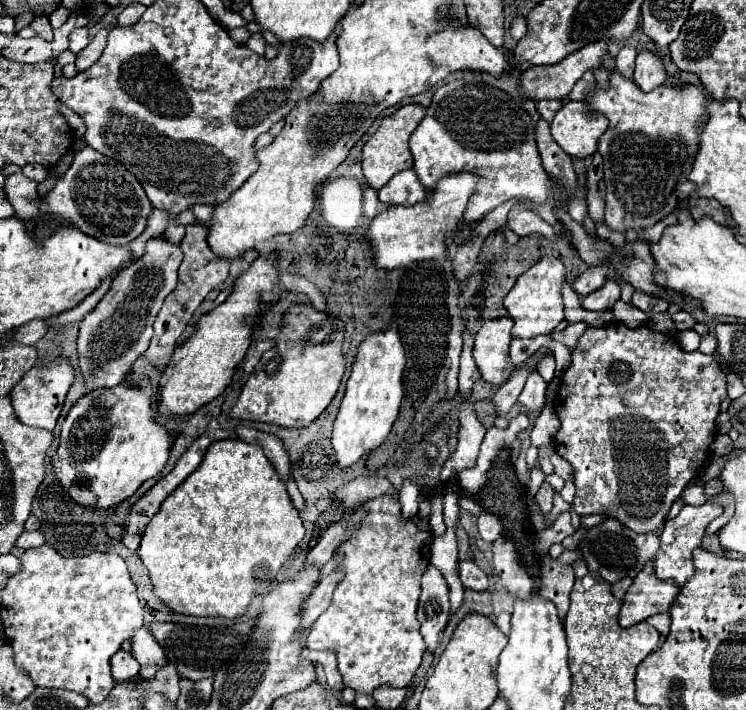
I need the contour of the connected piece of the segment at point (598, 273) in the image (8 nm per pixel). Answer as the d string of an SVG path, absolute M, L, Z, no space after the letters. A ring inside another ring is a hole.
M606 266L588 268L586 272L582 272L582 274L574 280L574 284L572 284L574 292L576 292L578 296L588 296L590 292L598 290L598 288L606 282L606 272L608 272Z

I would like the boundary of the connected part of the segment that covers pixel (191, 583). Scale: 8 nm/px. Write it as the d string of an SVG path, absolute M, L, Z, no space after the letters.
M220 440L214 442L210 446L210 450L206 452L202 464L198 466L198 470L194 470L194 474L190 474L190 478L186 478L186 482L182 482L182 486L178 486L178 490L174 490L174 494L170 494L166 498L166 502L162 504L160 512L150 520L150 526L144 530L142 534L142 542L138 548L138 556L142 560L142 564L148 570L150 582L154 586L156 596L176 614L186 614L186 616L222 616L222 618L240 618L250 600L254 596L260 596L262 592L266 592L266 588L276 580L276 574L280 570L280 566L290 558L290 554L294 552L294 548L300 544L300 540L304 538L304 526L300 520L298 510L294 508L284 482L280 480L280 476L276 474L272 462L264 456L262 446L258 444L248 444L242 440Z

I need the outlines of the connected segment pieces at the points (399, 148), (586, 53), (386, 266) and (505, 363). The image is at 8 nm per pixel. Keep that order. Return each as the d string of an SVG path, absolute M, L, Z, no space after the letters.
M406 104L402 108L398 108L392 116L386 116L380 124L380 128L370 136L370 140L364 146L364 158L362 158L362 170L364 176L368 180L368 184L372 188L382 188L394 174L398 174L400 170L412 168L412 154L410 154L410 146L408 140L412 136L412 132L416 130L418 122L424 118L424 108L420 104Z
M590 42L586 44L582 50L566 56L562 62L554 64L554 66L546 66L546 68L528 68L526 72L520 74L520 86L522 86L522 94L524 98L528 100L564 100L564 96L572 90L572 86L576 84L576 80L586 72L586 70L592 70L594 72L594 78L598 82L598 86L602 90L608 88L608 78L610 78L610 72L602 66L602 60L604 60L604 54L608 52L608 42Z
M462 172L460 174L450 174L450 176L446 176L446 178L440 180L438 190L428 192L426 202L422 202L422 206L420 204L418 206L410 206L410 208L392 206L390 210L386 210L380 216L376 216L372 220L370 230L368 230L368 246L374 252L378 268L382 268L382 270L394 270L396 266L402 266L402 264L408 264L408 262L432 260L432 258L444 260L444 254L446 254L446 232L454 232L456 234L460 230L458 222L462 222L464 208L468 204L468 198L470 198L476 182L478 182L478 178L474 174L462 174Z
M496 318L484 322L480 332L476 334L474 360L482 374L482 380L492 386L504 384L514 370L514 364L508 356L508 346L512 340L510 330L510 318Z

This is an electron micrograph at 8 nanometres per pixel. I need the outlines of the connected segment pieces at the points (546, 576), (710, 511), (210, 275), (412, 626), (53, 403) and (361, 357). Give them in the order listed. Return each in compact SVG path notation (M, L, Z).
M564 550L554 564L548 564L548 556L542 562L542 574L540 574L540 590L538 596L546 598L550 602L556 604L558 608L558 616L564 622L564 616L568 612L570 606L570 590L574 586L574 568L572 562L580 558L580 550Z
M706 502L702 506L686 504L676 518L666 520L664 530L660 534L660 550L654 556L654 572L660 580L674 580L678 586L684 586L684 582L694 574L692 550L700 546L706 526L720 514L722 514L722 506L712 502Z
M202 224L186 226L186 234L180 242L180 248L184 252L184 260L178 270L178 286L168 294L162 310L158 312L158 318L154 322L154 336L152 336L150 348L146 350L148 362L154 368L158 368L160 372L170 362L170 358L178 346L178 340L184 334L194 310L200 306L200 302L206 298L206 294L210 290L214 290L228 276L228 266L230 266L230 262L226 262L226 258L218 258L210 250L210 246L206 242L206 226L202 226Z
M390 494L372 498L366 502L366 506L368 514L358 532L336 550L336 554L344 556L338 564L338 568L344 570L344 578L336 586L328 610L314 622L306 640L306 646L312 650L332 650L338 656L338 668L344 678L344 686L360 694L372 694L378 686L406 688L420 666L426 646L418 630L420 624L416 622L416 608L422 592L420 578L428 568L432 544L432 536L428 532L420 530L410 520L402 524L400 502Z
M64 360L42 362L40 366L34 366L10 390L12 406L14 406L18 420L26 426L36 426L36 428L44 428L44 430L52 432L54 426L56 426L56 420L60 416L60 410L64 406L64 398L66 398L66 392L70 388L72 380L74 380L74 368Z
M396 330L370 334L358 348L352 374L346 382L346 394L340 412L334 420L332 448L336 452L336 466L348 468L360 458L376 450L392 430L402 402L402 372L406 364L404 346Z

